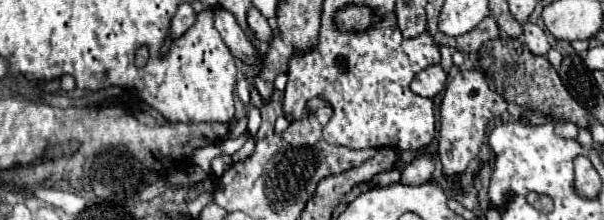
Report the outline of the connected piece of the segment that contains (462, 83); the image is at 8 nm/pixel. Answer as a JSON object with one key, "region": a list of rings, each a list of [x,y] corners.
{"region":[[[477,57],[474,58],[474,68],[470,71],[462,69],[452,81],[448,81],[446,89],[444,89],[444,97],[442,97],[442,103],[440,103],[440,131],[438,131],[438,157],[442,161],[442,167],[444,167],[444,175],[448,175],[452,181],[458,181],[456,175],[460,175],[468,163],[478,155],[480,147],[482,147],[482,141],[486,137],[486,127],[490,121],[502,117],[508,109],[508,103],[488,87],[488,81],[486,81],[486,75],[480,71],[478,67]]]}

